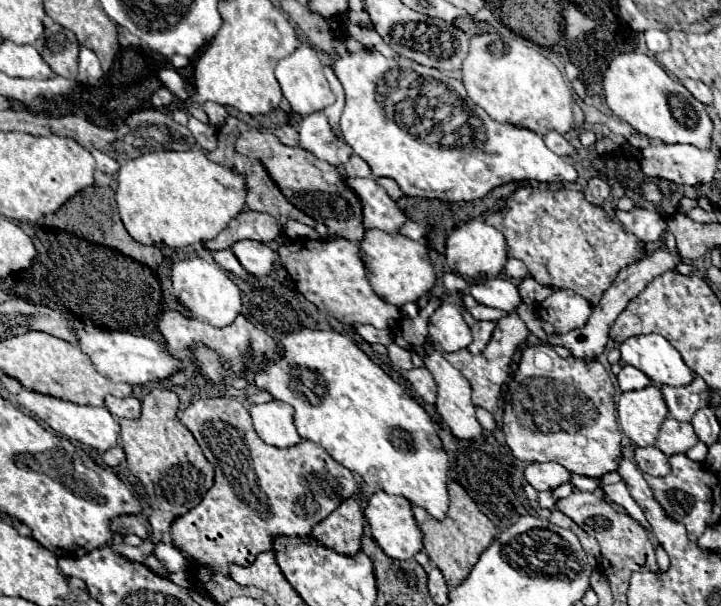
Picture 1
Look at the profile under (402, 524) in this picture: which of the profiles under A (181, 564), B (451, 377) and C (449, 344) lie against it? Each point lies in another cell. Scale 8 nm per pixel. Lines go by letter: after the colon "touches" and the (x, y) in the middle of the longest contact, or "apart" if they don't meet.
A: apart
B: apart
C: apart

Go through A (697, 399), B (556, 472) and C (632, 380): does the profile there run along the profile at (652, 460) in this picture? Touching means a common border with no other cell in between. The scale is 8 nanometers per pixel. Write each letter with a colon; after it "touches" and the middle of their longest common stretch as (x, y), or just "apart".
A: apart
B: apart
C: apart

